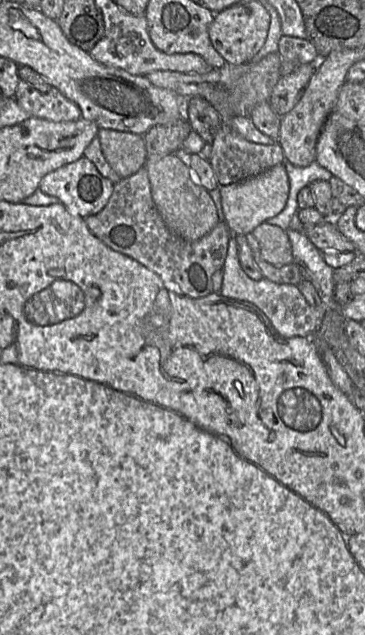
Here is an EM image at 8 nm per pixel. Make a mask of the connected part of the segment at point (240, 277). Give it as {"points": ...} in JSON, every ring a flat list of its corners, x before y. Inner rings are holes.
{"points":[[231,236,229,239,227,256,222,270,223,282,220,294,257,306,281,336,285,338,294,336,311,337,315,333,320,324,319,313,307,302,296,285,279,284,267,278,254,280,247,276,240,265,235,236]]}

